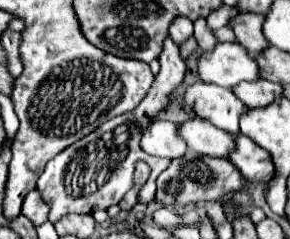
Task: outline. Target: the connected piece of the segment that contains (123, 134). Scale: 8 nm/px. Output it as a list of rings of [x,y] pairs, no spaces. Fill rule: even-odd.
[[[168,38],[164,42],[164,54],[160,56],[160,72],[154,78],[154,84],[148,92],[148,96],[130,112],[124,112],[104,124],[100,124],[94,132],[80,138],[78,142],[70,144],[64,152],[54,156],[44,172],[38,178],[38,192],[50,206],[50,222],[58,222],[66,214],[90,214],[96,210],[106,210],[114,204],[118,204],[124,194],[134,186],[134,166],[136,162],[146,162],[150,166],[150,182],[140,190],[140,202],[152,202],[152,194],[156,194],[156,178],[162,170],[170,166],[172,160],[150,156],[140,148],[140,138],[146,126],[152,122],[154,116],[158,116],[162,110],[166,110],[168,100],[172,92],[182,84],[186,76],[186,64],[180,58],[180,52],[176,44]],[[100,144],[100,154],[98,154]]]

